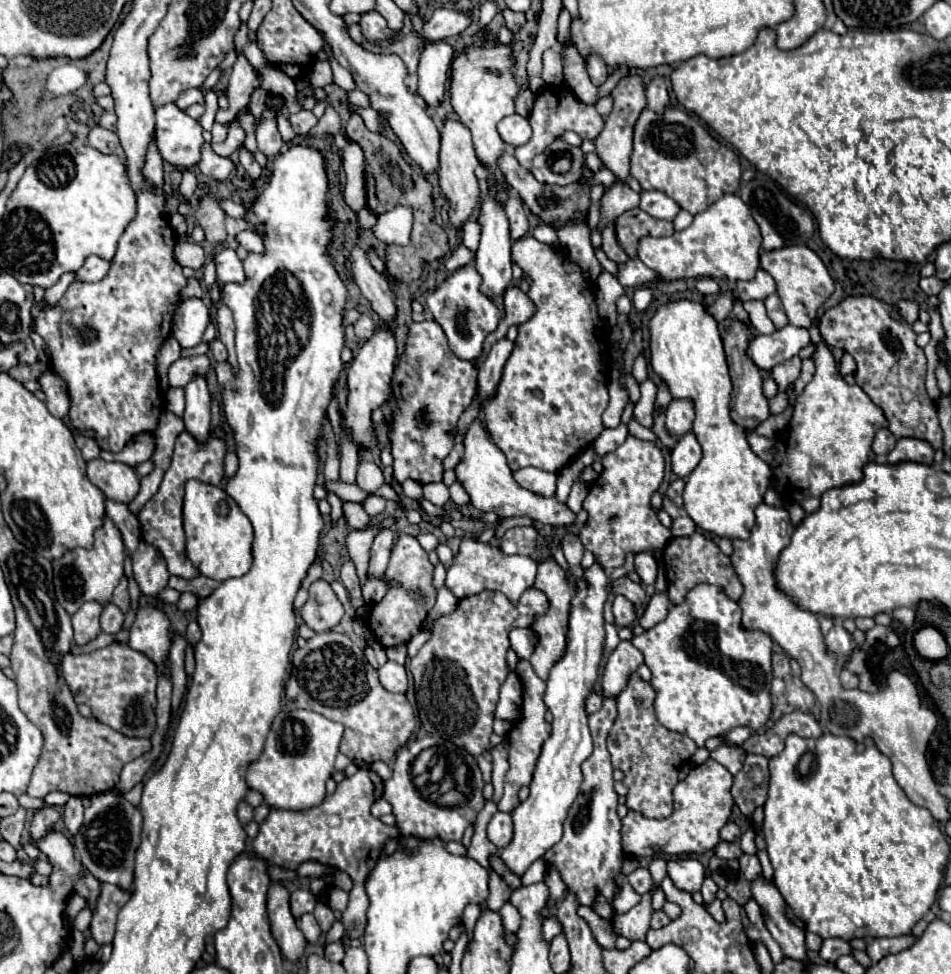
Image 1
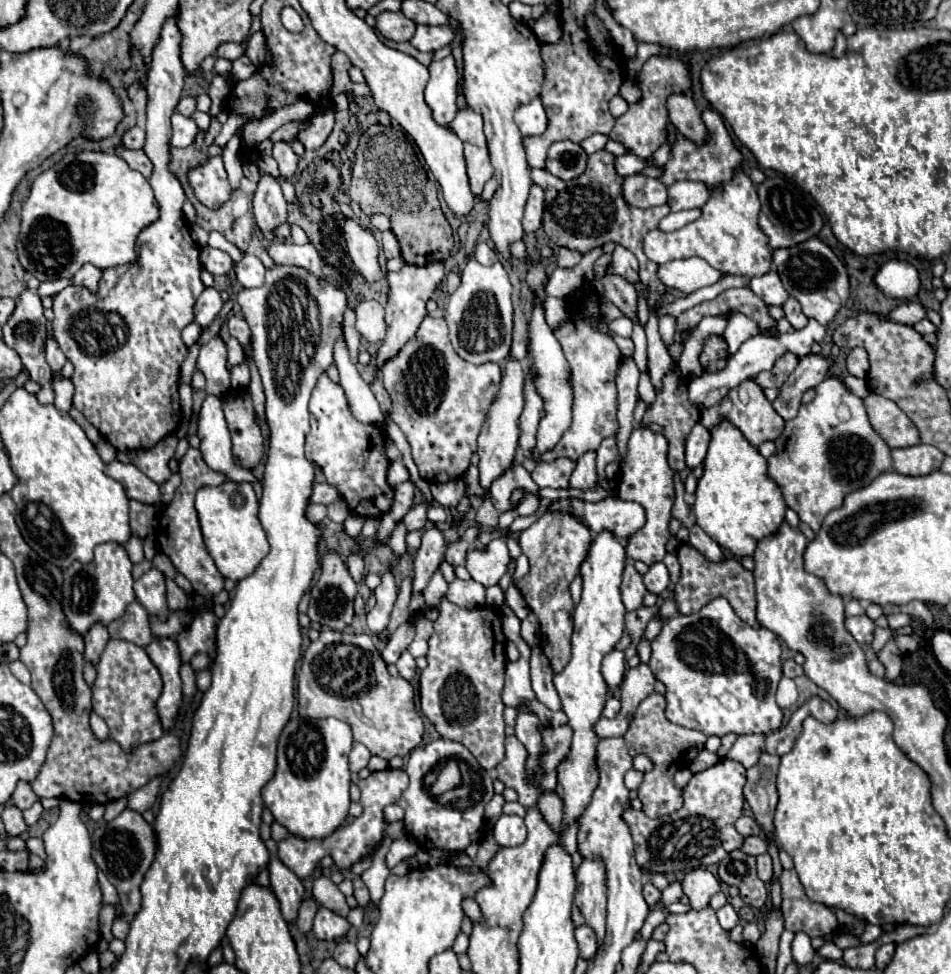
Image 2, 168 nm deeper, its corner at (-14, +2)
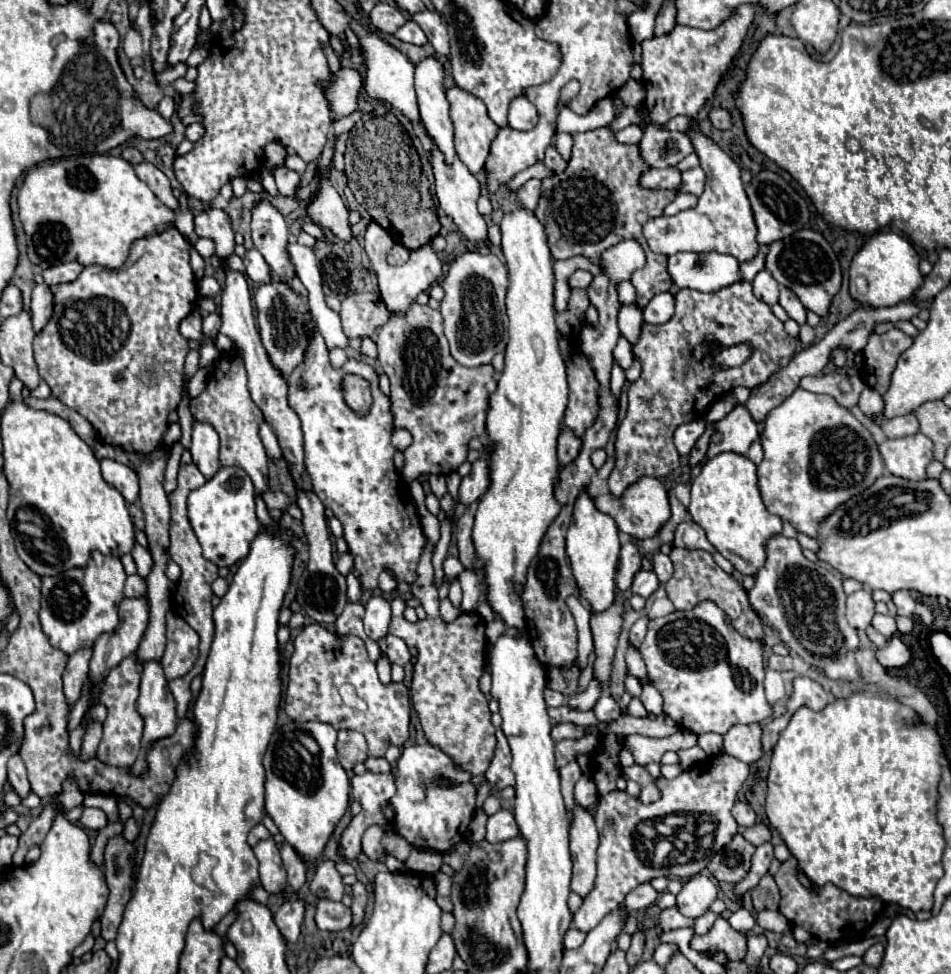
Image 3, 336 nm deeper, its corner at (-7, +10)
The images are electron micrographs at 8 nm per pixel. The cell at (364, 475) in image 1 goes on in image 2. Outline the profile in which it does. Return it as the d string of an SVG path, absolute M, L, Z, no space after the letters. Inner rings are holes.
M392 461L390 469L388 469L388 483L394 487L394 485L404 483L408 479L410 479L410 475L408 475L408 469L404 467L404 463L402 461Z

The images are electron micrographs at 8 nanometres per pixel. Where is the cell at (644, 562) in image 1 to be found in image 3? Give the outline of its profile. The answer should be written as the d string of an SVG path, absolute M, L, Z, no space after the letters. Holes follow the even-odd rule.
M641 569L635 579L633 579L633 585L631 585L631 593L637 593L637 595L643 595L643 597L649 597L651 593L655 593L655 589L659 587L659 579L653 571L645 571Z

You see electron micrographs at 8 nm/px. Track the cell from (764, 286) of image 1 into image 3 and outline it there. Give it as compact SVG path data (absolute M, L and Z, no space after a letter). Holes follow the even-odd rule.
M763 269L755 275L753 279L753 293L757 297L761 297L761 301L765 301L767 305L775 305L777 299L779 299L779 285L777 281L773 281L773 275Z

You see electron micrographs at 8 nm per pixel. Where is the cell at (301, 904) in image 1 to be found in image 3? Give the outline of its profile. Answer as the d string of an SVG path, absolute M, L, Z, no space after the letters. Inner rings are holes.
M301 899L285 901L275 913L275 925L289 943L295 943L299 939L303 919L305 919L305 903Z

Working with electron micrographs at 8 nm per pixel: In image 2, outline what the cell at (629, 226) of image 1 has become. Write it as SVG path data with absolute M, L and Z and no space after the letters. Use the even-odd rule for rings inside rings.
M600 149L588 157L586 171L568 183L550 175L548 171L538 171L538 169L532 169L532 181L546 191L546 209L544 209L542 225L544 225L546 235L558 247L566 247L566 249L572 249L572 251L578 251L580 255L584 255L594 247L602 247L606 243L616 243L616 245L626 245L626 249L630 249L638 257L640 283L646 287L646 299L648 299L648 307L652 311L648 317L648 323L644 327L646 337L648 337L648 373L652 377L654 387L660 389L662 377L670 371L672 359L668 355L668 349L666 349L660 333L658 333L656 305L666 295L668 287L656 277L658 265L644 255L642 241L644 241L644 235L648 231L656 229L660 219L670 213L670 207L658 205L658 207L650 207L650 209L638 209L638 207L628 205L622 195L624 177L620 177L616 173L614 161L616 161L616 157L612 153L608 153L606 149Z

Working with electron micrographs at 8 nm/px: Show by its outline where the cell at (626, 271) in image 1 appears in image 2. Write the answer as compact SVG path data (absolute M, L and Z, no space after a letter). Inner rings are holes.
M688 257L688 259L670 261L670 263L660 265L658 277L664 285L690 295L690 293L698 291L700 287L714 285L722 277L722 273L718 269L712 269L700 257Z

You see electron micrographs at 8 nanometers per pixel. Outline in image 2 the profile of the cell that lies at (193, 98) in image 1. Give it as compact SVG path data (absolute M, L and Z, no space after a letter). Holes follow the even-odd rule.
M182 97L180 103L176 105L176 113L186 115L186 117L190 117L194 111L196 111L196 101L194 101L194 97Z

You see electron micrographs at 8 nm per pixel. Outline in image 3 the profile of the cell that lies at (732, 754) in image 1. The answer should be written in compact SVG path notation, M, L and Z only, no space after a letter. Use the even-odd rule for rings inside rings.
M757 723L753 725L735 725L725 733L723 751L727 755L733 755L745 763L755 763L761 759L761 727Z

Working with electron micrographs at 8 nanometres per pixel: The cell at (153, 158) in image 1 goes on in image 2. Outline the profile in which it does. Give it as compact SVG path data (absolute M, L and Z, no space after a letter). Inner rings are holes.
M174 13L162 25L160 39L152 49L152 61L148 67L148 123L146 123L146 155L154 163L150 185L154 189L160 219L148 225L138 235L138 259L134 263L106 269L98 291L90 293L84 287L68 287L60 295L54 295L54 339L64 351L66 359L74 363L74 407L104 435L104 439L118 451L150 449L164 435L174 433L180 423L180 401L178 401L178 377L180 365L188 357L188 347L180 339L180 331L194 321L194 303L202 293L200 281L200 247L190 237L190 227L184 221L182 203L186 199L180 181L168 171L170 163L170 117L176 103L180 101L184 87L184 65L180 61L180 29L178 15Z

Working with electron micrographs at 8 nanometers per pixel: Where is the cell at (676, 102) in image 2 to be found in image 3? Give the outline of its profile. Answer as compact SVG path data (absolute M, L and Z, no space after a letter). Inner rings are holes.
M687 129L685 135L693 141L695 153L699 155L701 169L707 175L705 191L693 209L681 211L673 217L655 217L643 225L643 235L653 253L673 255L679 251L693 253L725 253L735 257L739 263L753 261L759 253L759 243L755 241L757 227L753 221L753 211L741 181L739 165L701 129Z

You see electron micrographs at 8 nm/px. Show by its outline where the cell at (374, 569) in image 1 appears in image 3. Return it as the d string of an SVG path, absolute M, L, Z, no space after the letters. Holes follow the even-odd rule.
M371 595L371 599L365 605L365 633L373 639L381 639L387 635L387 627L391 621L391 607L389 601L383 595Z

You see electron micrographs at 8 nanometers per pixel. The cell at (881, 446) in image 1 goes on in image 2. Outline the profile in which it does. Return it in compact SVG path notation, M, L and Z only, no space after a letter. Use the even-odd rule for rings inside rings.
M870 393L864 399L864 407L868 413L868 419L876 433L886 441L890 449L896 447L912 447L920 443L916 425L908 419L908 415L890 399Z

